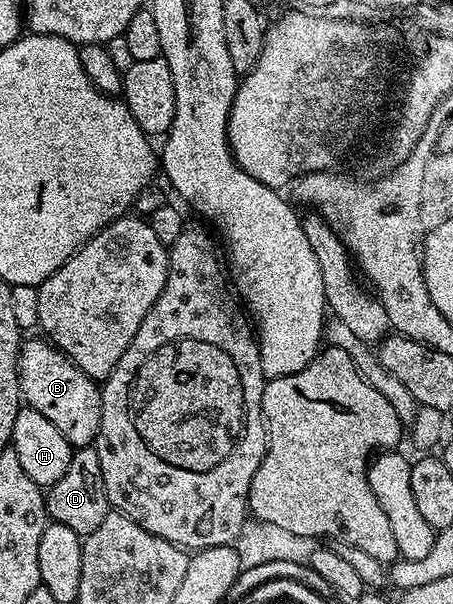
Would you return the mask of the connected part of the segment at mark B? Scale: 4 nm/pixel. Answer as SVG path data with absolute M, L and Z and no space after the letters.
M50 341L22 342L19 351L19 391L22 400L30 408L41 411L72 447L87 447L94 442L101 427L101 403L103 394L100 386L81 367L73 364Z

